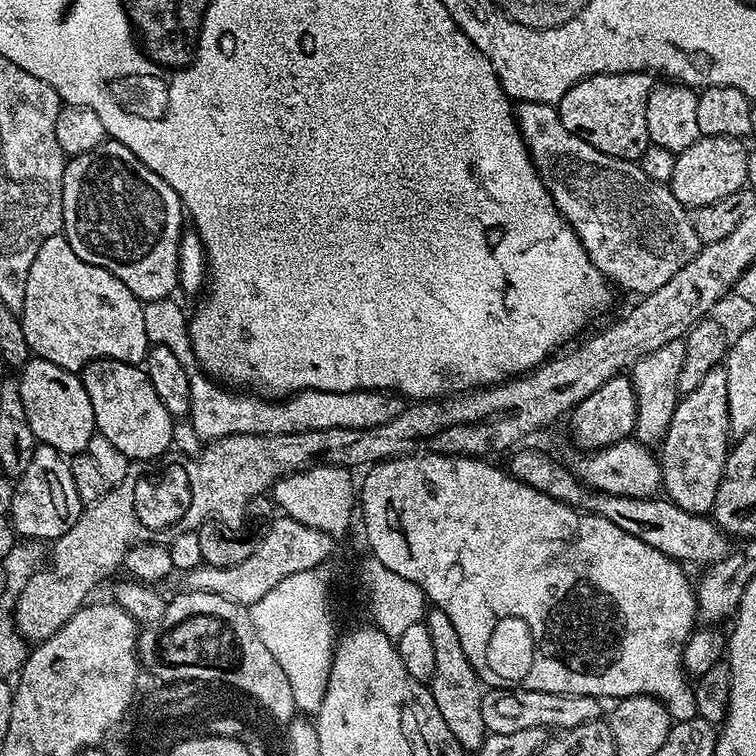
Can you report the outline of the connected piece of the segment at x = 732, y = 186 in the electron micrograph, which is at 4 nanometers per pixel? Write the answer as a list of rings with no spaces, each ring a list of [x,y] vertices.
[[[701,136],[686,150],[678,153],[674,162],[674,178],[670,185],[674,198],[689,210],[716,204],[732,196],[748,183],[749,149],[743,148],[735,136]]]

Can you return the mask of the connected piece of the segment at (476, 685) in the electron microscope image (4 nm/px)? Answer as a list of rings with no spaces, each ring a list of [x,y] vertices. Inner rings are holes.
[[[433,607],[427,613],[426,623],[434,646],[434,674],[430,681],[434,706],[438,706],[438,714],[442,714],[442,722],[450,726],[450,734],[454,734],[461,748],[465,750],[480,748],[486,735],[480,706],[482,681],[470,666],[458,642],[458,634],[454,626],[450,626],[446,614],[442,614],[440,608]]]

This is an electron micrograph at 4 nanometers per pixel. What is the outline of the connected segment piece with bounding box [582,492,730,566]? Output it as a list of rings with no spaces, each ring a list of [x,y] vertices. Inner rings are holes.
[[[596,492],[593,497],[593,500],[582,504],[583,511],[606,517],[610,522],[614,522],[614,526],[622,526],[626,534],[642,538],[642,542],[657,548],[662,555],[669,556],[671,560],[683,562],[685,565],[707,566],[716,564],[729,555],[729,537],[707,515],[686,512],[667,498],[639,500],[633,496],[611,496],[605,492]]]

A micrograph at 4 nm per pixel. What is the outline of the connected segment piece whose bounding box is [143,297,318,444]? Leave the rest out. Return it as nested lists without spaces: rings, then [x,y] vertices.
[[[173,297],[147,301],[144,304],[143,322],[146,327],[146,334],[151,345],[160,344],[173,351],[178,362],[187,374],[190,382],[190,412],[188,421],[194,428],[196,436],[201,443],[209,444],[213,440],[230,436],[234,433],[254,433],[260,436],[284,436],[288,428],[306,424],[308,416],[308,404],[314,402],[318,396],[304,396],[300,400],[291,397],[283,402],[269,402],[264,398],[252,400],[248,396],[234,397],[221,392],[219,385],[215,384],[210,376],[203,370],[203,365],[197,361],[193,352],[192,343],[189,340],[186,312],[180,308]]]

